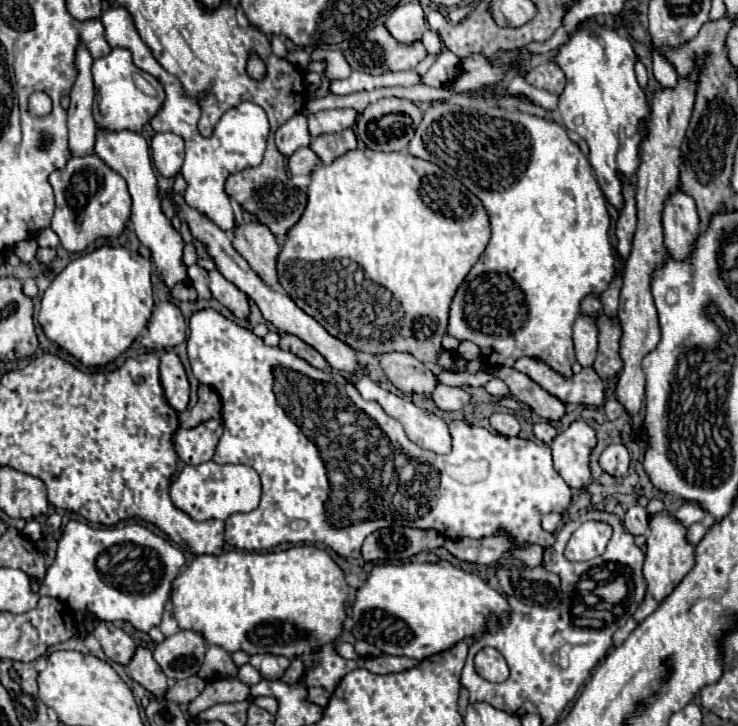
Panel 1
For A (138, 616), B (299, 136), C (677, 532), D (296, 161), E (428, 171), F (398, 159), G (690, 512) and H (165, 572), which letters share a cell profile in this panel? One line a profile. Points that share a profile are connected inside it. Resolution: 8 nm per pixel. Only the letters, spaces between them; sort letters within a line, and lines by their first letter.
A H
B
C
D
E F
G

